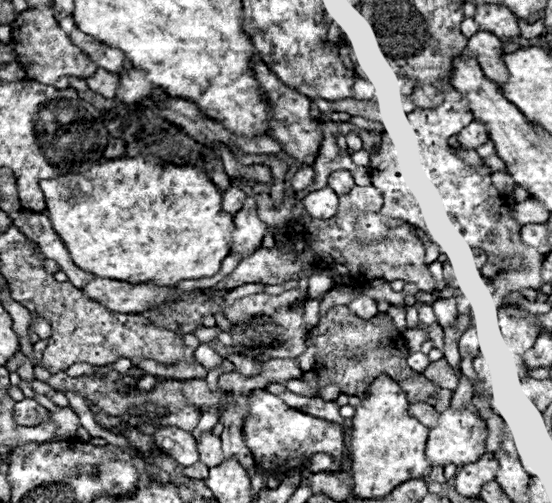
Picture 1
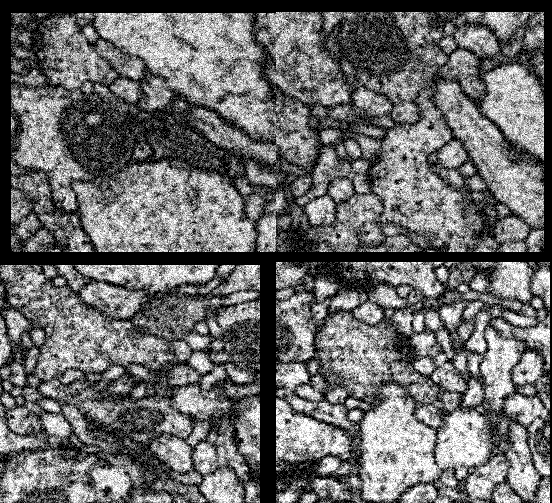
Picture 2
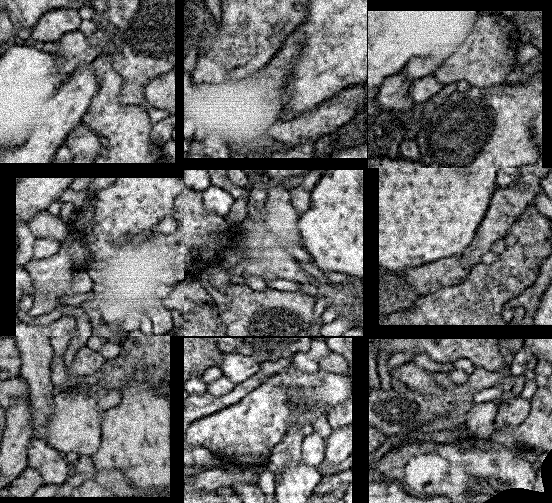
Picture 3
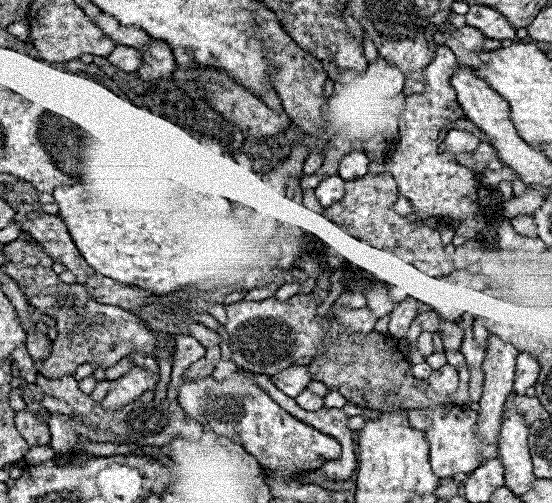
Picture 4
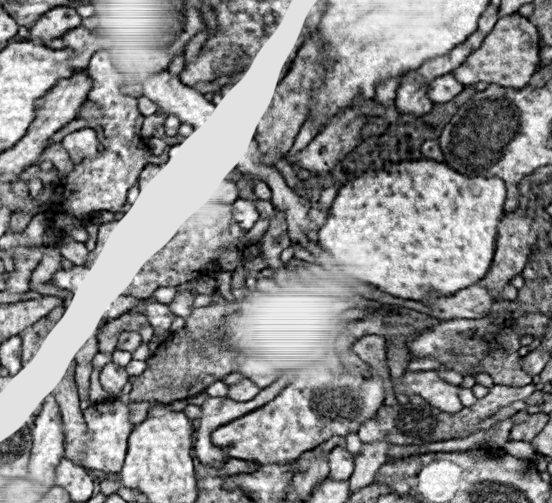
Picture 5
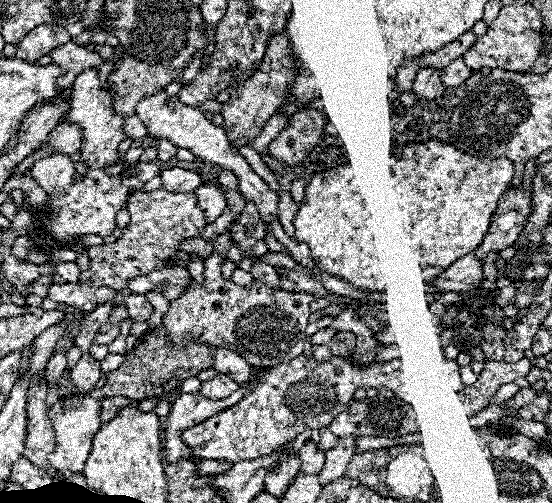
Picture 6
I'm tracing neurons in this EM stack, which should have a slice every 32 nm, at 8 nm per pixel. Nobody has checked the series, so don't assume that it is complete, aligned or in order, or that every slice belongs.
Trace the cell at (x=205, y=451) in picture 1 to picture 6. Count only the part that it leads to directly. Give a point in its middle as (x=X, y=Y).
(x=312, y=461)

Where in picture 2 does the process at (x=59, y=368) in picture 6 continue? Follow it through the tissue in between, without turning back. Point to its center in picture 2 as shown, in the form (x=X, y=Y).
(x=474, y=395)

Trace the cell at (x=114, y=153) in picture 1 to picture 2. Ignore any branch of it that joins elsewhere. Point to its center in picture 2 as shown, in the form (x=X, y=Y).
(x=143, y=152)

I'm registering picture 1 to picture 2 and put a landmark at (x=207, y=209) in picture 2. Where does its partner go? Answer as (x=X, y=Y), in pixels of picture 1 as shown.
(x=182, y=205)

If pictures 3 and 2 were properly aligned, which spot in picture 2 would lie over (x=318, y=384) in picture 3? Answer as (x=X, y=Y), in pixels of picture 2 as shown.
(x=200, y=395)

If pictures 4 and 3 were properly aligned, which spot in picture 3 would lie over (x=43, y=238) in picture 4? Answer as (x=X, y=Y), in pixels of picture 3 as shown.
(x=513, y=213)

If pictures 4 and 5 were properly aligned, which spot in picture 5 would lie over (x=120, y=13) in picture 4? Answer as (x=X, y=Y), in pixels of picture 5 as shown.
(x=448, y=41)

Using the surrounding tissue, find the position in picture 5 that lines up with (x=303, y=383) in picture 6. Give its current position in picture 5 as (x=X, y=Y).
(x=328, y=386)

